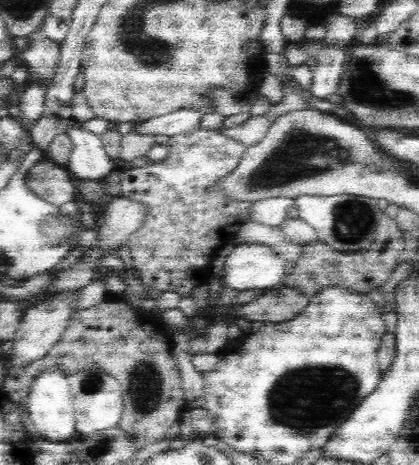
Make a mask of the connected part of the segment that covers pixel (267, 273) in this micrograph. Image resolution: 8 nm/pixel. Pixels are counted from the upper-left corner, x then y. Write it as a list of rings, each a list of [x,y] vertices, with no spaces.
[[[260,243],[235,245],[226,257],[222,284],[244,292],[281,286],[286,275],[286,260],[274,249]]]

